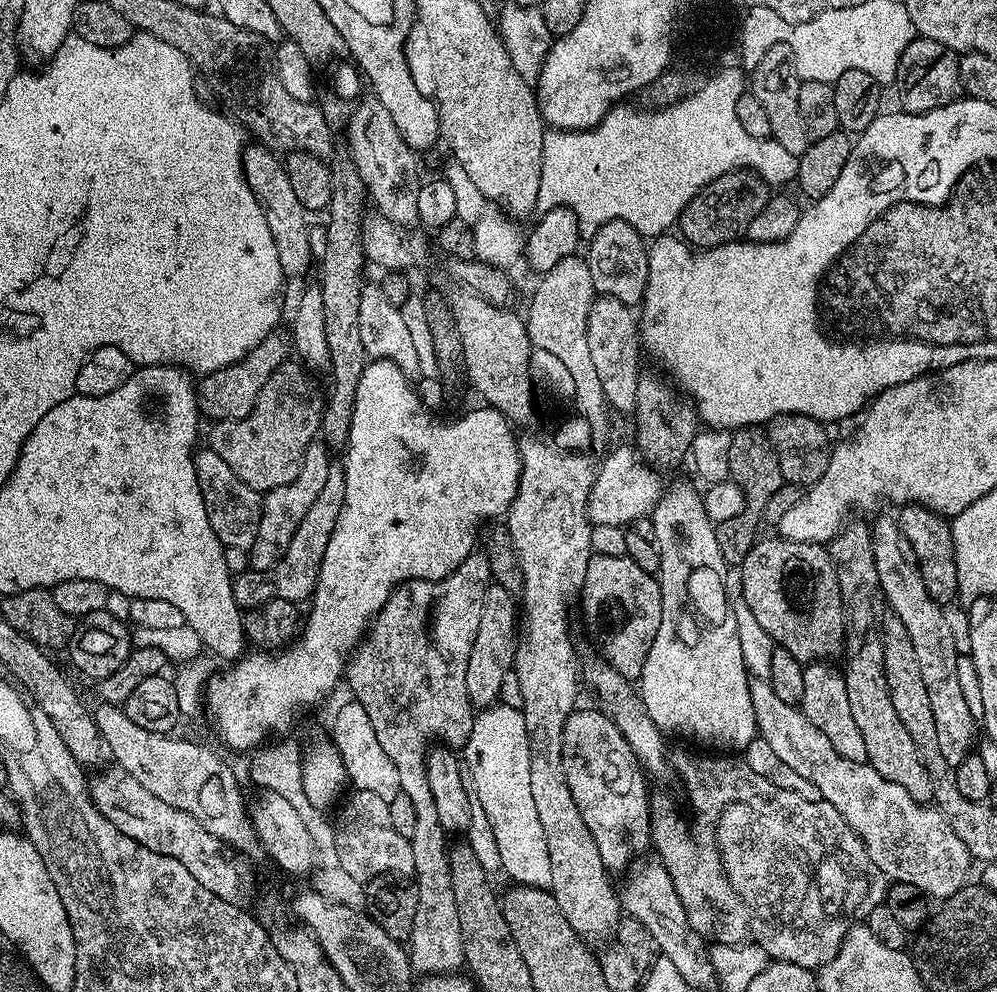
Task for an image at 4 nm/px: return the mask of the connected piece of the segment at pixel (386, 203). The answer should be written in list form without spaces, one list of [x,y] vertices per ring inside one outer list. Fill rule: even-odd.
[[[367,98],[360,105],[351,109],[346,121],[348,128],[347,155],[354,162],[358,174],[368,188],[371,203],[376,203],[375,211],[399,228],[412,230],[420,224],[418,216],[418,190],[422,183],[420,164],[417,153],[398,134],[398,126],[394,126],[394,118],[386,111],[386,106],[375,98]]]

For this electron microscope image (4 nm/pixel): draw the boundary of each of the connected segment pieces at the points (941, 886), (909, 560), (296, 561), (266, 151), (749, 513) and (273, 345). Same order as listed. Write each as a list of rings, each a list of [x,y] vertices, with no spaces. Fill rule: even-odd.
[[[749,679],[748,685],[759,739],[765,740],[790,770],[802,774],[806,782],[814,782],[814,786],[822,790],[822,800],[830,802],[830,806],[846,818],[866,846],[870,858],[874,858],[874,866],[878,866],[889,881],[918,886],[925,896],[937,901],[969,883],[968,871],[974,867],[972,855],[962,846],[962,838],[950,830],[941,812],[910,798],[898,782],[882,778],[872,764],[842,758],[842,754],[830,746],[830,738],[806,718],[803,710],[798,710],[795,704],[782,702],[782,698],[774,694],[770,681]]]
[[[888,516],[871,525],[874,562],[878,570],[879,586],[891,611],[899,618],[910,635],[914,654],[922,670],[922,682],[929,695],[930,710],[934,710],[934,726],[938,729],[938,750],[942,750],[946,762],[958,765],[973,751],[972,739],[978,736],[978,720],[970,714],[966,698],[962,698],[962,686],[958,686],[959,650],[952,628],[943,607],[930,598],[920,577],[920,566],[910,542],[902,534],[899,523]]]
[[[333,462],[330,474],[326,474],[326,482],[322,490],[318,490],[318,498],[314,498],[310,510],[306,510],[306,518],[298,522],[298,530],[294,530],[294,538],[290,538],[290,546],[286,546],[286,554],[269,568],[247,570],[239,576],[232,577],[232,597],[242,610],[256,608],[259,604],[270,602],[274,598],[293,602],[307,601],[316,590],[318,574],[322,566],[322,558],[326,554],[326,546],[330,542],[330,534],[334,534],[334,526],[338,526],[338,514],[342,514],[342,506],[346,502],[346,478],[344,469]]]
[[[249,143],[244,150],[244,177],[256,199],[260,201],[266,214],[266,226],[274,234],[274,246],[278,249],[278,258],[287,279],[304,275],[312,260],[312,244],[308,241],[308,224],[302,202],[294,195],[294,186],[290,186],[288,171],[284,169],[283,159],[273,149],[259,143]]]
[[[763,427],[738,428],[731,433],[730,470],[728,475],[733,484],[737,484],[744,495],[742,514],[729,518],[716,525],[718,550],[722,550],[725,565],[739,566],[756,545],[762,513],[766,502],[774,498],[774,494],[783,486],[782,469],[778,467],[778,454],[774,454],[774,446],[770,446],[770,438]]]
[[[280,334],[267,336],[254,350],[247,352],[241,360],[230,366],[222,366],[222,370],[201,375],[196,384],[196,404],[200,407],[201,417],[209,421],[237,420],[246,418],[250,410],[254,410],[254,402],[258,394],[262,394],[262,386],[266,386],[270,374],[281,368],[290,356],[290,344]],[[289,352],[289,356],[288,356]]]

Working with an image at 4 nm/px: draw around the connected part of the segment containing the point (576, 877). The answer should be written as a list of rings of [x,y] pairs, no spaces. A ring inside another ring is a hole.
[[[521,439],[519,445],[520,481],[516,497],[512,499],[506,513],[506,527],[514,542],[514,550],[518,554],[524,579],[522,639],[516,645],[514,671],[522,692],[521,709],[530,742],[530,795],[534,797],[534,807],[538,809],[538,822],[542,822],[542,834],[546,834],[546,850],[550,850],[552,896],[558,902],[566,922],[574,926],[574,930],[585,942],[607,945],[615,937],[616,930],[622,923],[620,898],[617,889],[612,889],[612,884],[608,881],[610,872],[602,862],[602,854],[598,854],[598,842],[594,842],[590,826],[582,822],[582,814],[578,814],[574,794],[570,794],[570,786],[566,782],[566,772],[562,770],[562,730],[566,726],[566,718],[577,707],[576,687],[581,687],[582,684],[576,648],[568,637],[568,603],[571,600],[573,603],[580,587],[584,585],[586,566],[594,555],[590,546],[592,525],[588,522],[586,506],[598,468],[594,460],[592,464],[591,458],[584,456],[588,454],[557,451],[548,444],[544,445],[540,440]]]

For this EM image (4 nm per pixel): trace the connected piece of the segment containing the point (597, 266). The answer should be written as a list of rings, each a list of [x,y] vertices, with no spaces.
[[[611,220],[590,237],[589,244],[592,245],[589,246],[588,252],[586,251],[586,259],[590,266],[590,278],[594,278],[597,293],[616,298],[629,306],[639,305],[643,301],[648,281],[649,245],[645,237],[628,222]]]

